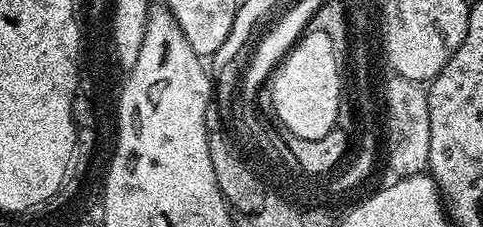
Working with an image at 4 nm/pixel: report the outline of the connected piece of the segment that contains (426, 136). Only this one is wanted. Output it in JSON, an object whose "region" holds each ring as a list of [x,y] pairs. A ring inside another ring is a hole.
{"region":[[[395,76],[388,88],[386,101],[390,104],[389,123],[383,148],[386,150],[386,169],[396,179],[416,179],[427,170],[430,159],[430,107],[428,90],[421,82]]]}

